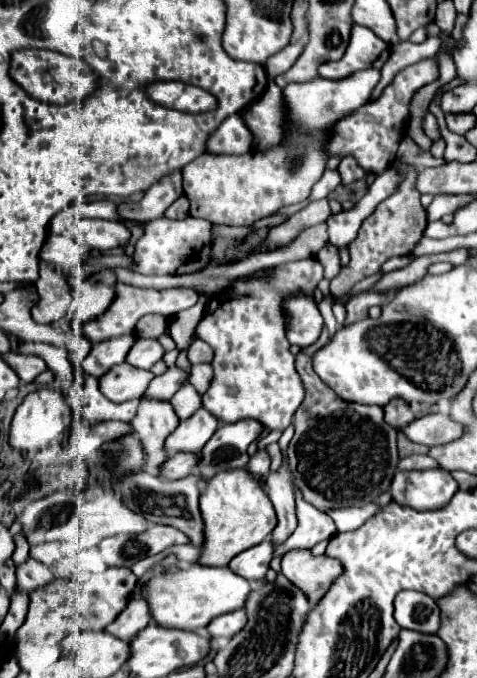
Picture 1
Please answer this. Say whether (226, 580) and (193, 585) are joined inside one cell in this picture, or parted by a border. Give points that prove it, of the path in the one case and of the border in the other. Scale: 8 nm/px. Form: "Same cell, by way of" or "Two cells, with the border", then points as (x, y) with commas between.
Same cell, by way of (210, 577)

